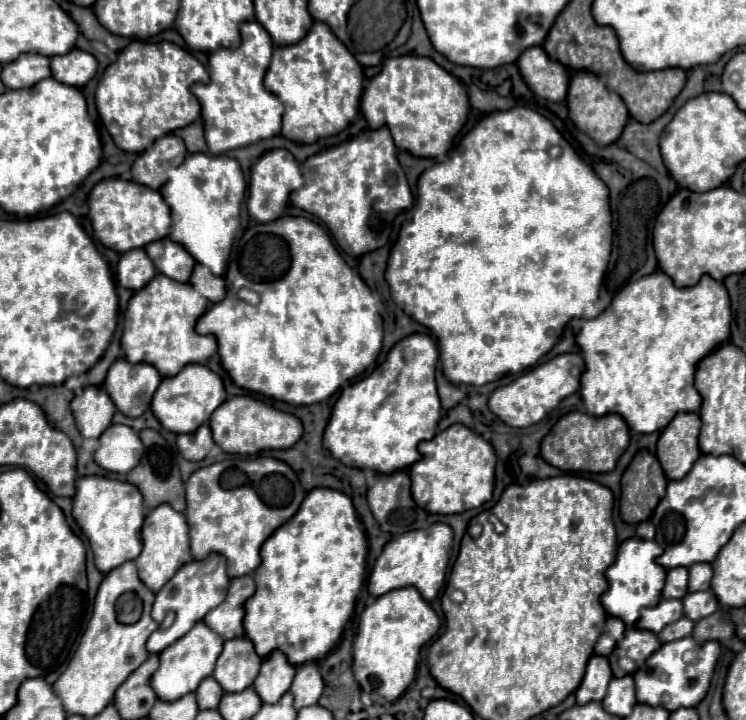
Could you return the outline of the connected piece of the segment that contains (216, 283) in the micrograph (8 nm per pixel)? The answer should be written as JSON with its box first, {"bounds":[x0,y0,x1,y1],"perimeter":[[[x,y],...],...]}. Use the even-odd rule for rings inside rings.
{"bounds":[190,265,226,303],"perimeter":[[[196,265],[194,267],[194,273],[190,277],[190,283],[206,297],[210,299],[212,303],[216,301],[222,301],[226,297],[226,285],[224,285],[224,279],[210,273],[210,269],[206,269],[204,265]]]}

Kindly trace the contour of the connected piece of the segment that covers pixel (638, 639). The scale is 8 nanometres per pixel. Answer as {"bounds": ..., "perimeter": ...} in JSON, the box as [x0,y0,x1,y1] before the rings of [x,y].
{"bounds":[608,627,660,677],"perimeter":[[[638,627],[626,629],[614,653],[610,653],[608,657],[614,677],[624,677],[642,669],[646,659],[658,649],[660,649],[660,641],[654,633],[646,629],[638,629]]]}

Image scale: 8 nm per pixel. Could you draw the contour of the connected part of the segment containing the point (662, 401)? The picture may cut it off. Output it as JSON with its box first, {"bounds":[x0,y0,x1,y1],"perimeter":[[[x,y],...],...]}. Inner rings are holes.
{"bounds":[576,271,730,433],"perimeter":[[[654,271],[618,291],[610,307],[596,319],[584,321],[576,343],[582,349],[586,371],[580,377],[580,393],[590,415],[618,413],[638,433],[664,429],[676,413],[698,413],[702,397],[694,387],[696,363],[730,339],[730,299],[726,287],[712,277],[702,277],[694,287],[676,287],[664,271]]]}

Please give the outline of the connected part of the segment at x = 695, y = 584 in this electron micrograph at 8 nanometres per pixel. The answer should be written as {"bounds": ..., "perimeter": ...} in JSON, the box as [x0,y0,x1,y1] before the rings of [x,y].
{"bounds":[688,563,712,589],"perimeter":[[[694,563],[692,567],[688,567],[690,571],[690,579],[688,579],[688,589],[710,589],[710,581],[712,581],[712,565],[710,563]]]}

